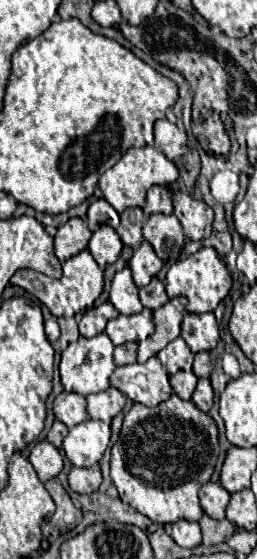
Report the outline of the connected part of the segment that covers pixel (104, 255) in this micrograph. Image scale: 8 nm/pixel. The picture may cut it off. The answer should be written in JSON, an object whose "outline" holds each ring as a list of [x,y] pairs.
{"outline":[[[109,225],[99,227],[99,229],[93,233],[93,237],[91,237],[89,245],[87,245],[89,253],[93,255],[93,259],[97,261],[97,265],[99,265],[101,269],[105,269],[107,265],[111,265],[111,263],[115,263],[115,261],[119,259],[121,247],[123,247],[123,243],[121,243],[119,235],[117,235],[115,229],[111,229]]]}

